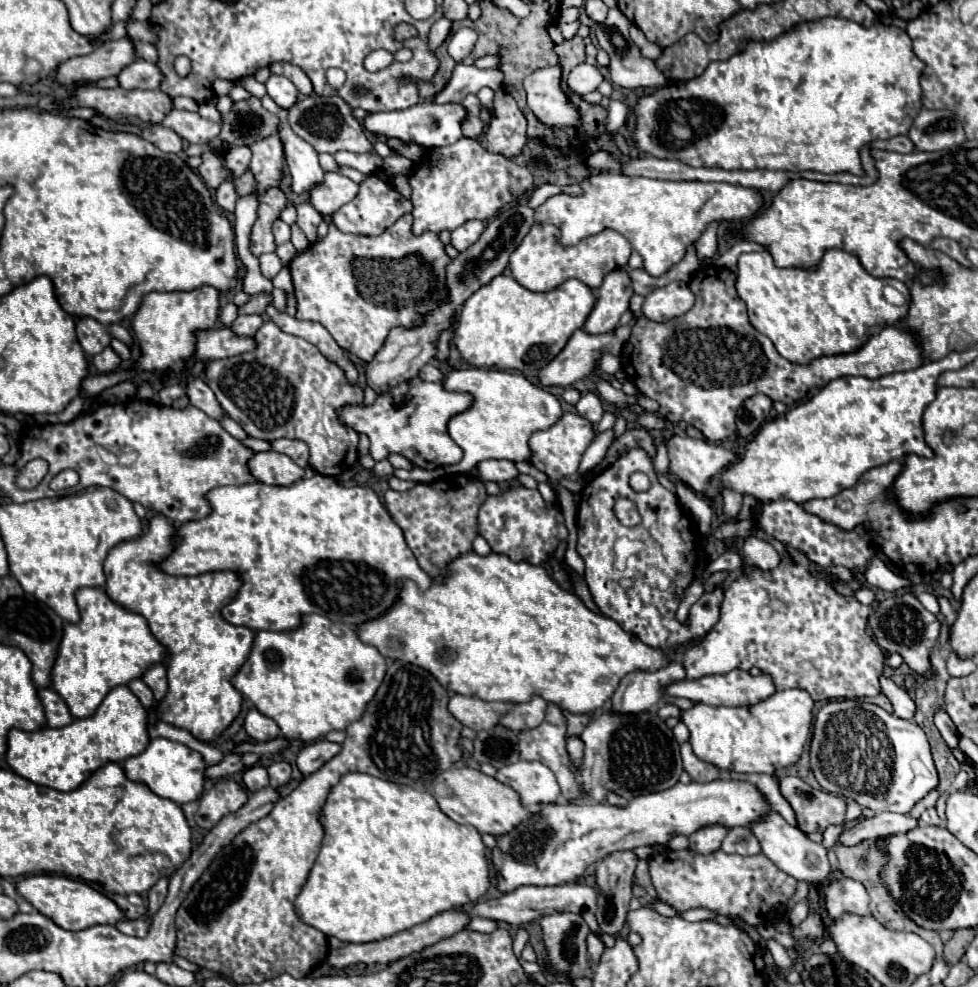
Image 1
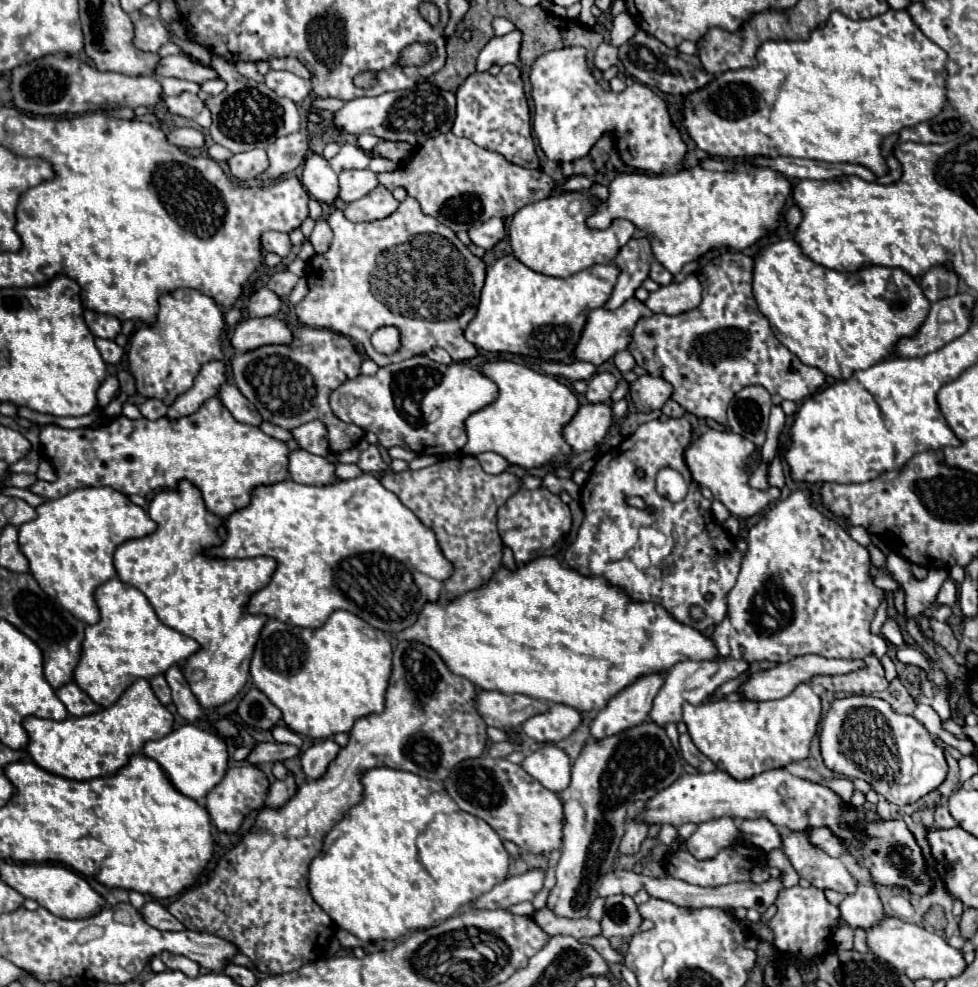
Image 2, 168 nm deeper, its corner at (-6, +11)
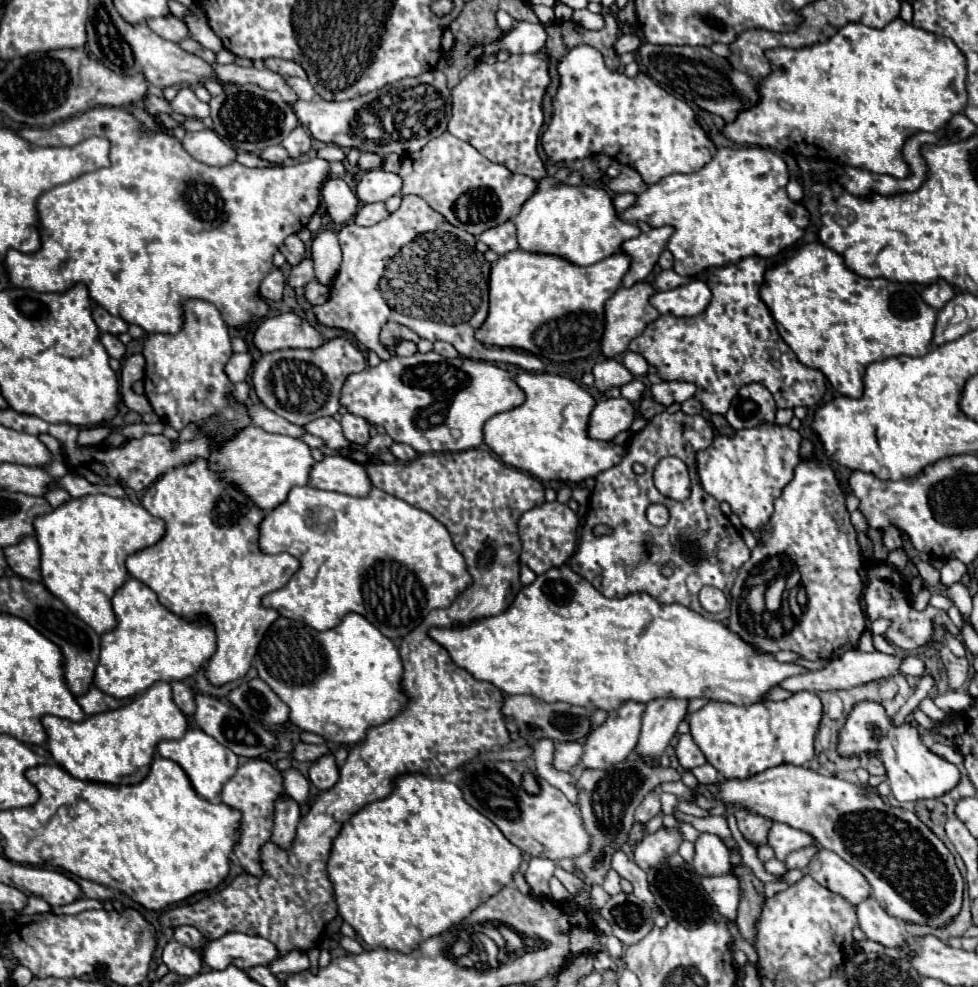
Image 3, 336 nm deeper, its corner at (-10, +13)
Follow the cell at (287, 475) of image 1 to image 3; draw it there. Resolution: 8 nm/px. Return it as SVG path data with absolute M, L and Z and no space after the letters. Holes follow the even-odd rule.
M324 456L310 472L310 484L320 490L342 492L348 496L364 498L372 490L364 464L358 464L344 456Z

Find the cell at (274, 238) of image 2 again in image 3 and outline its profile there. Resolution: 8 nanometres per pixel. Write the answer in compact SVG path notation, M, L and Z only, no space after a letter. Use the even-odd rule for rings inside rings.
M288 236L288 238L284 240L284 244L280 246L280 252L286 256L288 264L296 266L296 264L300 264L300 260L304 258L306 248L304 248L304 242L302 242L298 236Z

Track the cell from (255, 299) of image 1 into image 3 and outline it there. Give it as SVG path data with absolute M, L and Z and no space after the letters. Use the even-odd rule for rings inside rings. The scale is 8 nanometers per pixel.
M310 258L302 260L298 266L292 266L290 274L288 274L288 284L292 288L302 288L306 286L310 280L314 280L314 264Z

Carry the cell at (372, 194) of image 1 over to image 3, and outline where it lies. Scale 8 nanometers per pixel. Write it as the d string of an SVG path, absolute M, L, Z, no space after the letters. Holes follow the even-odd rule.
M376 202L376 204L360 206L354 222L358 226L372 226L372 224L378 224L380 220L384 220L384 218L388 218L388 210L386 210L384 202Z

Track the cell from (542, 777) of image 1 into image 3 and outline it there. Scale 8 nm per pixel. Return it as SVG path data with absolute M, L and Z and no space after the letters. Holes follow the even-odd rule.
M560 742L560 744L556 744L556 750L554 750L554 766L558 770L570 772L580 762L582 754L584 754L582 744L578 744L578 742Z

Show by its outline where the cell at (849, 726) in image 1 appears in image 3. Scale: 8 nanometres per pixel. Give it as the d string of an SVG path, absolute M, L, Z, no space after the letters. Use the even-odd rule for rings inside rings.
M878 702L856 704L840 730L838 752L842 756L862 754L868 750L876 750L882 756L892 794L898 802L918 802L926 798L938 798L950 792L960 782L960 770L954 764L932 754L920 742L920 736L912 726L902 724L900 728L894 728L884 712L884 706Z

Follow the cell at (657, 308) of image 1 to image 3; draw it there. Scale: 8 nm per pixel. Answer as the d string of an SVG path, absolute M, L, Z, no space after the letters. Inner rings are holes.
M692 280L680 288L674 290L658 290L650 304L660 314L672 314L672 316L696 316L706 310L708 302L712 298L710 288L702 280Z

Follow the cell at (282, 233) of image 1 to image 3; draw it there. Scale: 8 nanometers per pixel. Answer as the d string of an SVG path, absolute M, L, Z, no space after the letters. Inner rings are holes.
M108 106L86 110L78 116L72 116L72 118L68 118L64 122L58 122L50 128L24 128L20 132L20 136L26 138L32 144L38 144L38 146L74 146L74 144L78 144L78 142L82 142L90 136L102 136L102 138L108 138L112 142L112 150L110 150L112 166L96 170L96 172L82 174L80 178L76 178L68 184L54 186L52 190L44 192L38 198L38 214L40 214L40 226L42 226L42 248L34 254L24 254L24 252L18 252L18 250L8 252L6 270L8 270L10 282L18 288L30 288L30 290L36 290L36 292L66 292L74 284L84 282L88 286L90 298L94 302L98 302L102 308L106 308L114 316L120 316L128 324L138 324L148 334L152 334L152 332L176 334L182 328L182 322L184 322L182 306L184 306L186 300L192 300L192 298L206 300L206 302L214 304L220 310L224 322L230 328L240 328L240 326L248 324L252 316L264 318L270 312L270 306L268 306L266 300L260 298L258 288L260 288L260 282L264 280L264 276L272 268L272 264L270 264L272 256L290 234L300 232L308 224L308 220L312 218L312 214L320 206L320 188L322 188L324 180L330 178L328 162L320 160L320 158L312 158L308 162L300 162L300 164L294 164L294 166L284 166L284 168L246 168L238 162L222 166L222 168L212 168L212 166L206 166L206 164L194 160L182 148L182 144L176 138L172 138L168 134L162 134L162 132L144 132L140 122L130 112L120 110L120 108L108 108Z

